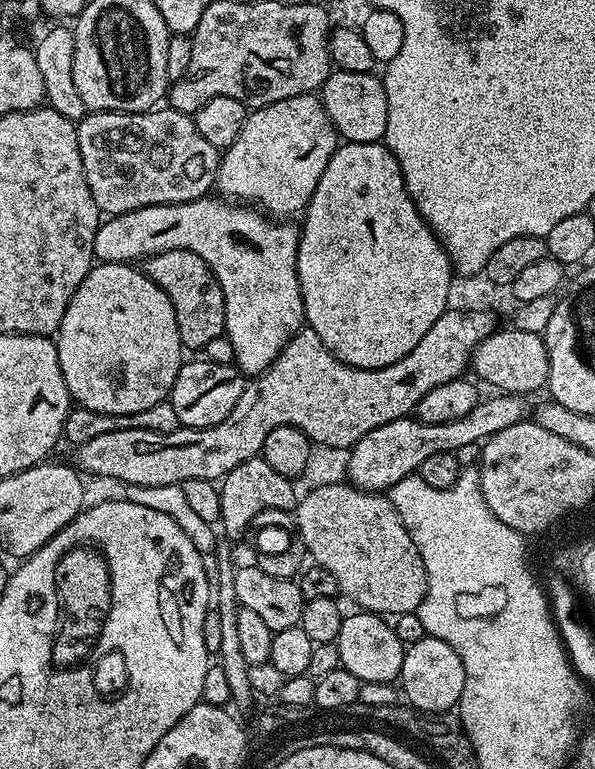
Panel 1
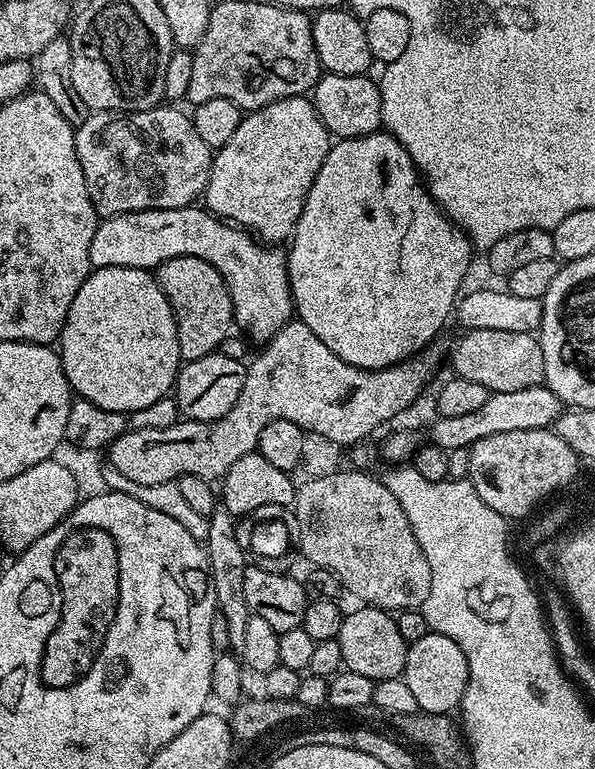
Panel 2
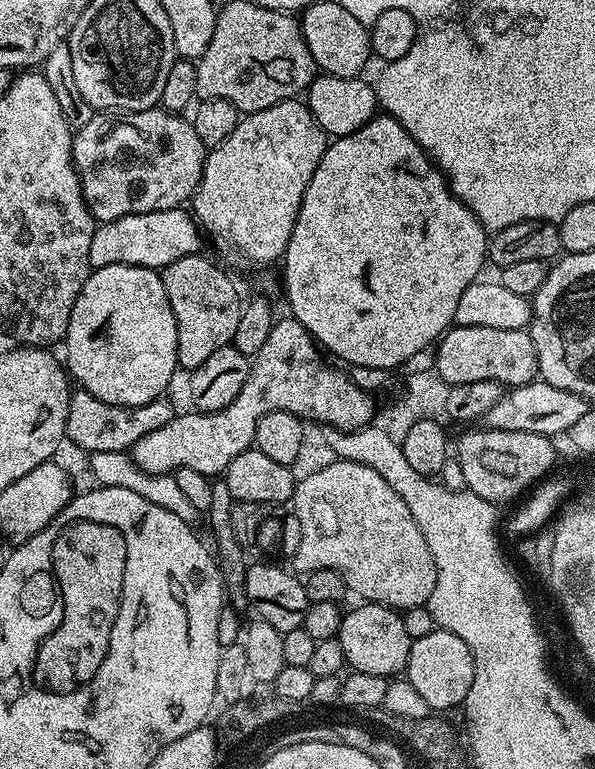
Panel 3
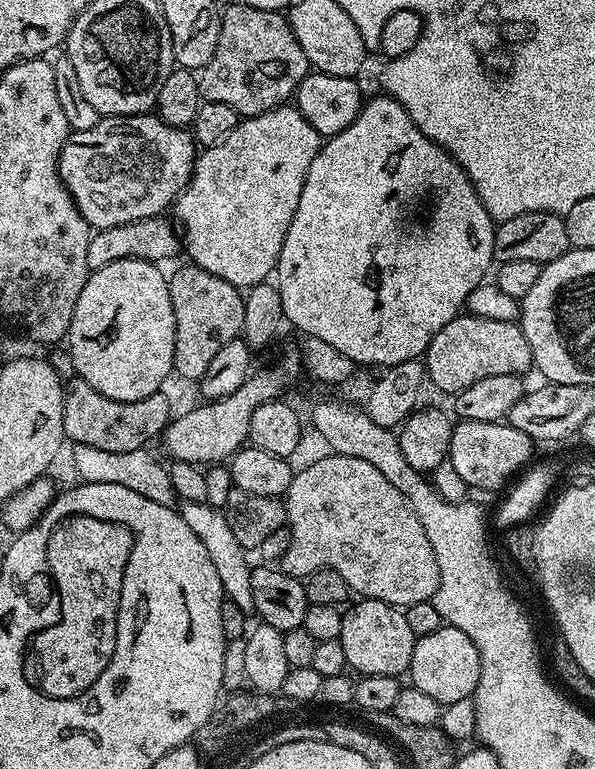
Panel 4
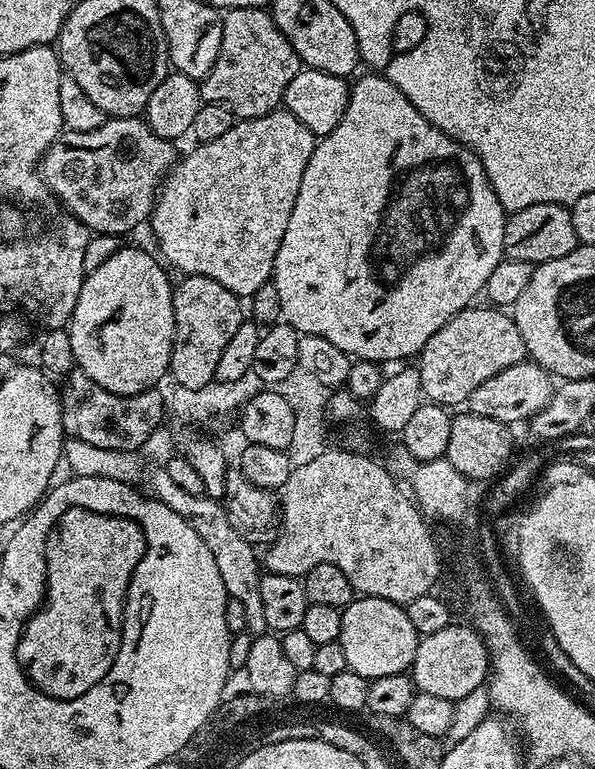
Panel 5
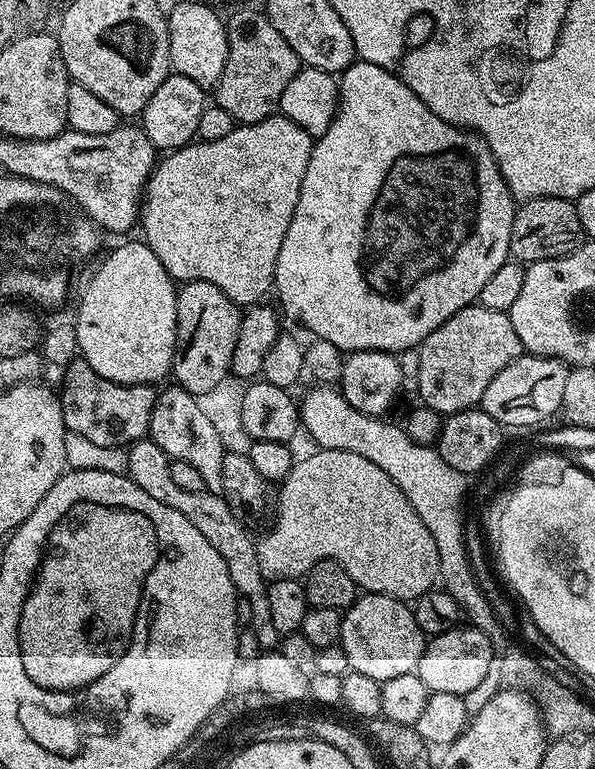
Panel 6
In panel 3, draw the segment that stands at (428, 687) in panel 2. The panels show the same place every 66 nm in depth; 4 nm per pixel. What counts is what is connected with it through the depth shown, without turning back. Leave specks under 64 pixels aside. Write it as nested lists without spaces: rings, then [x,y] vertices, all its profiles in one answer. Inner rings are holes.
[[[439,630],[426,634],[426,638],[413,640],[406,679],[414,690],[418,690],[429,710],[444,714],[447,708],[459,709],[474,682],[474,658],[470,654],[470,646],[466,646],[458,634]]]

